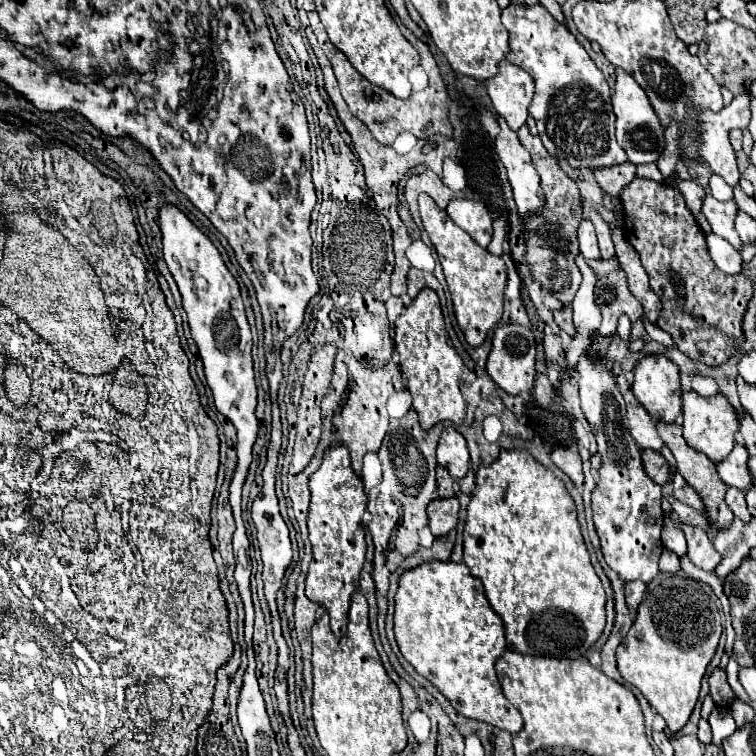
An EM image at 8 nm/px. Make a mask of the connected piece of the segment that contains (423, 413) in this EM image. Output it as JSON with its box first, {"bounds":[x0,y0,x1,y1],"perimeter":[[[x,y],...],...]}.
{"bounds":[395,290,481,430],"perimeter":[[[421,290],[411,306],[407,306],[405,312],[395,320],[395,350],[401,356],[401,370],[407,378],[407,390],[413,396],[413,408],[419,414],[423,430],[429,430],[443,420],[455,424],[473,422],[481,400],[477,376],[455,352],[453,342],[445,330],[439,298],[433,290]]]}

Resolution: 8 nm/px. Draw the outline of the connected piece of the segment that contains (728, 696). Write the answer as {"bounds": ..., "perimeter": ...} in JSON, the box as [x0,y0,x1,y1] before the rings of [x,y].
{"bounds":[709,668,737,706],"perimeter":[[[715,668],[713,674],[709,676],[709,688],[711,688],[711,698],[715,700],[717,706],[731,706],[737,694],[731,690],[727,682],[727,672],[723,668]]]}

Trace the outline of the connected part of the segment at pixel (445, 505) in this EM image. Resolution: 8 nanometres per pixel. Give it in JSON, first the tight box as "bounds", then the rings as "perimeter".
{"bounds":[427,498,459,538],"perimeter":[[[445,498],[445,500],[433,500],[427,506],[427,516],[429,516],[429,528],[435,538],[447,536],[449,530],[455,528],[457,524],[457,512],[459,512],[459,502],[457,498]]]}

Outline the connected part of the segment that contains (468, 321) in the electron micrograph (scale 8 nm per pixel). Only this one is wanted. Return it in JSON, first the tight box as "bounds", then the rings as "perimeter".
{"bounds":[419,196,507,346],"perimeter":[[[421,196],[419,212],[421,212],[423,226],[433,242],[439,262],[443,266],[447,286],[451,292],[451,300],[453,300],[453,308],[455,308],[457,324],[463,330],[465,340],[471,346],[481,346],[487,338],[487,332],[501,320],[503,290],[507,284],[507,266],[499,256],[495,256],[495,254],[487,252],[485,248],[481,248],[479,244],[475,244],[473,238],[465,230],[457,228],[457,224],[453,224],[449,220],[449,214],[445,210],[437,208],[435,200],[429,200],[429,196]]]}

